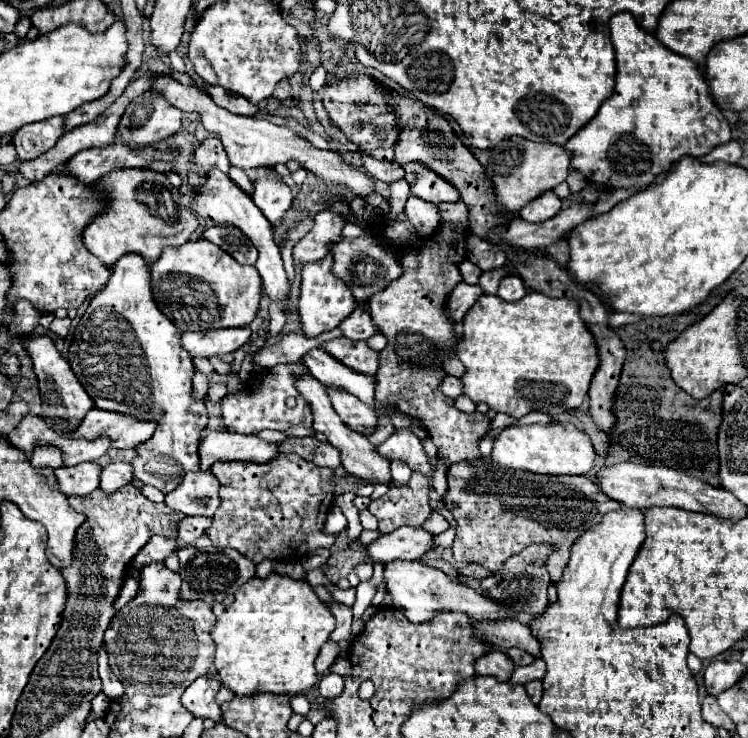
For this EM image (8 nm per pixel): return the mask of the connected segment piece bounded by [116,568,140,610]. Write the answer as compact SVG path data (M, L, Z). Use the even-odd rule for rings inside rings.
M132 568L130 572L134 572L134 574L128 574L128 580L124 582L124 588L122 588L122 592L120 592L120 600L116 600L116 610L120 610L122 606L126 606L134 596L136 596L136 592L138 592L138 586L140 586L140 582L138 582L138 570L136 568Z

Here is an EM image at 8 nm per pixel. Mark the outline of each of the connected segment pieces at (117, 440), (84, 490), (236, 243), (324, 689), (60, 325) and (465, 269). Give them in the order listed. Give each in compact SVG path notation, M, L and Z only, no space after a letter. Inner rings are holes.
M92 408L88 416L82 420L76 438L94 440L96 436L106 434L112 438L114 448L136 448L152 436L156 426L156 420L140 420L122 412Z
M82 462L76 466L62 466L54 474L66 496L84 496L98 488L102 466L96 462Z
M220 224L220 226L208 228L202 236L208 238L210 242L216 242L216 246L226 250L240 264L256 264L258 260L256 246L248 238L244 238L244 232L240 232L240 228Z
M328 672L326 676L322 676L318 690L326 700L332 700L332 698L340 696L340 692L344 692L344 678L334 672Z
M64 318L64 320L54 320L52 324L50 324L50 332L52 334L56 334L58 338L64 338L66 334L68 334L68 328L70 328L70 318Z
M464 260L464 264L460 264L460 274L462 274L462 280L466 284L476 284L478 276L482 274L482 270L476 268L476 264L472 264L470 260Z

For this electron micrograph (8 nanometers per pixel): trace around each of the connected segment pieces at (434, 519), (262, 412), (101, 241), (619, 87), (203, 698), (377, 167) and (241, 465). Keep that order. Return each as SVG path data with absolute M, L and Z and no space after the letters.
M432 512L432 516L424 522L424 528L426 528L430 534L436 536L436 534L448 530L448 528L450 528L450 522L448 522L444 516L440 516L438 512Z
M280 364L274 368L268 368L252 380L252 388L246 392L240 392L236 396L224 396L222 400L222 418L224 428L230 432L240 434L256 434L264 428L272 430L286 430L294 424L302 424L306 428L312 426L312 412L308 402L296 392L292 384L292 376L296 376L294 364Z
M118 168L114 172L108 172L106 176L102 176L98 182L94 182L92 192L100 192L102 196L106 196L106 206L84 228L82 240L84 240L84 246L94 256L98 256L106 266L112 266L120 256L124 256L128 252L142 254L142 256L146 256L148 262L154 262L166 246L180 246L180 244L188 242L192 232L198 228L198 218L186 206L176 202L178 190L174 186L170 186L170 182L166 180L166 176L162 172L140 170L140 168Z
M630 12L614 14L610 20L610 32L612 32L612 44L618 64L616 88L612 92L614 96L610 96L600 106L598 114L564 144L574 154L572 168L580 170L588 180L596 184L604 184L610 188L630 188L652 182L654 176L670 170L672 164L682 156L698 158L712 152L716 146L730 142L732 136L728 124L722 124L720 136L712 134L702 124L702 118L706 114L716 114L720 122L726 120L712 102L708 84L694 60L686 56L678 56L676 52L668 52L668 48L664 48L664 44L660 44L660 40L656 40L654 34L644 30Z
M196 678L182 694L182 704L196 718L210 718L214 722L222 720L220 706L216 704L216 692L220 688L218 678Z
M370 156L364 158L364 168L368 170L368 174L376 180L382 182L394 182L404 178L404 168L396 162L382 162L382 160L374 160Z
M278 454L268 464L252 462L216 462L212 474L220 480L220 498L222 504L214 514L214 522L208 528L208 536L218 548L236 548L240 554L260 564L264 558L270 560L296 560L306 556L316 548L330 548L336 536L322 532L326 516L334 506L334 471L327 467L318 467L297 454Z

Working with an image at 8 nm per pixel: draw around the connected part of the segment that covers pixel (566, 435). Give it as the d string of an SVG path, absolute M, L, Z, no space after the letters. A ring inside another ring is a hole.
M508 426L494 438L492 446L494 464L534 474L584 474L592 468L594 456L588 434L574 426Z

